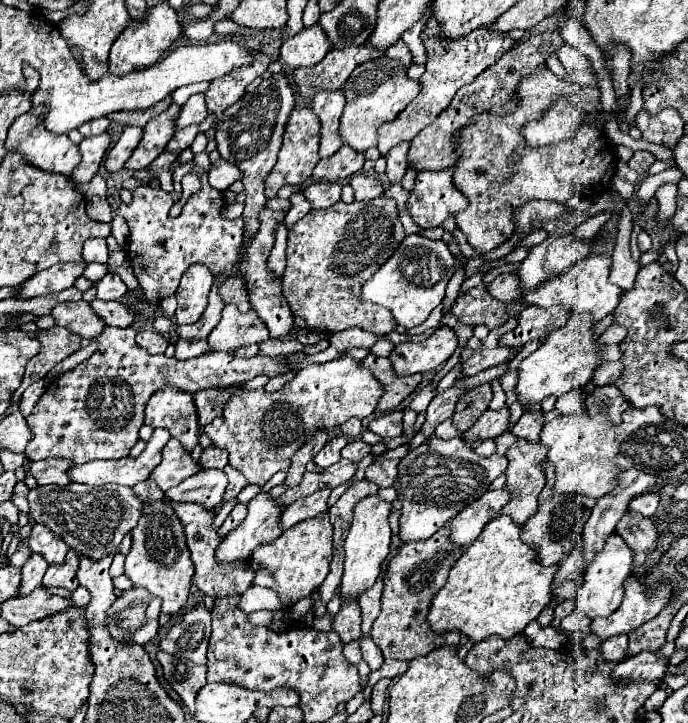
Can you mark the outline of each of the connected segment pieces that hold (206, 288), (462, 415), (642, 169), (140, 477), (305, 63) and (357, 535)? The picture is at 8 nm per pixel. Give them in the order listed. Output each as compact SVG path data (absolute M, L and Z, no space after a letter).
M191 265L183 273L181 285L175 293L177 325L195 323L203 315L203 311L207 307L207 297L209 297L211 285L213 285L213 273L205 265Z
M481 385L479 389L473 389L469 393L465 393L459 403L457 403L457 411L451 417L455 427L459 431L467 431L473 427L473 423L481 417L481 413L485 413L489 409L493 391L491 385Z
M635 151L631 161L629 161L629 167L637 173L637 175L645 175L649 171L649 167L655 163L655 157L649 153L649 151Z
M157 429L153 437L149 439L145 451L139 457L125 457L125 459L109 459L109 461L87 461L83 465L77 465L69 471L69 477L75 483L85 485L105 485L105 483L117 483L133 487L149 477L149 473L161 463L161 449L171 439L167 429Z
M319 23L313 27L305 27L301 33L291 37L281 45L281 61L289 65L291 69L295 67L309 67L317 65L331 49L331 41L321 29Z
M369 495L353 507L353 521L345 539L345 573L341 581L343 599L359 597L379 577L379 567L389 555L389 543L391 543L389 513L391 511L393 511L393 505L383 501L379 495Z

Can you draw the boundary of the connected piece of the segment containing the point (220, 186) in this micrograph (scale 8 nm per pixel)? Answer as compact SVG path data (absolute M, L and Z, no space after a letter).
M225 159L213 161L207 173L209 173L209 185L213 185L217 191L221 192L227 191L235 181L243 181L237 165L233 165Z

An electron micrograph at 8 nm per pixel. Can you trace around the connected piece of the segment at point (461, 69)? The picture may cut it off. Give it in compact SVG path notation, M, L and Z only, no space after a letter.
M429 19L423 33L421 33L421 41L425 45L427 51L427 71L423 73L421 81L421 93L415 97L415 101L391 123L385 123L379 129L379 151L381 155L387 155L387 151L395 145L399 145L401 141L413 141L413 137L431 121L437 119L437 113L445 111L453 99L453 95L457 93L459 87L471 83L473 79L477 79L477 75L481 75L487 67L495 65L507 51L511 51L517 41L513 41L509 37L509 33L501 33L501 31L491 31L489 25L477 29L475 33L469 33L467 37L461 39L445 39L441 37L441 25L435 19Z

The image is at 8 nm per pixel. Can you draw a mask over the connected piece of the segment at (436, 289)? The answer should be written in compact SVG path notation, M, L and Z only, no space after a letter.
M407 235L397 247L393 257L381 265L361 289L361 299L391 309L395 321L405 329L421 325L429 313L441 305L445 287L455 273L455 259L449 253L445 241L431 241L423 235Z

